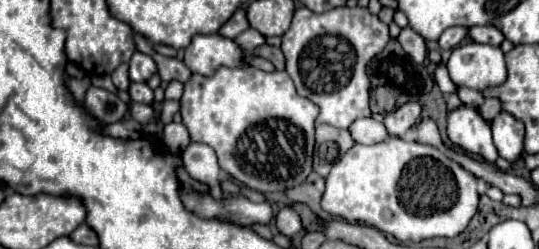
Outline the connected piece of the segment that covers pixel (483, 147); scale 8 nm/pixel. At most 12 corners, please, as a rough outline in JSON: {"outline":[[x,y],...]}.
{"outline":[[474,107],[448,111],[448,137],[488,163],[498,159],[490,121]]}

